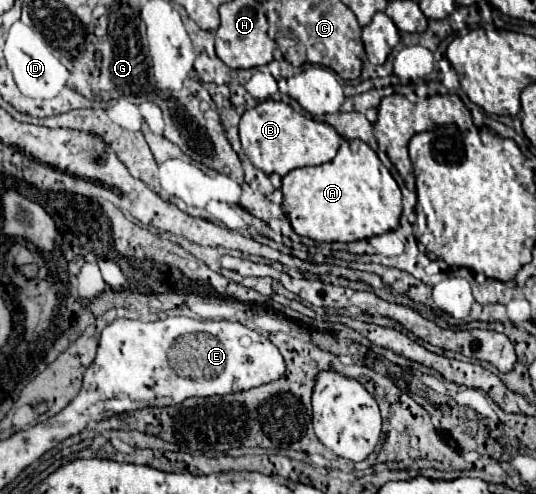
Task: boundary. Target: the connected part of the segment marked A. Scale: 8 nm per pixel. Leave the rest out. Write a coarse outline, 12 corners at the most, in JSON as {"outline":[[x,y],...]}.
{"outline":[[364,141],[282,177],[298,235],[394,231],[402,193]]}

